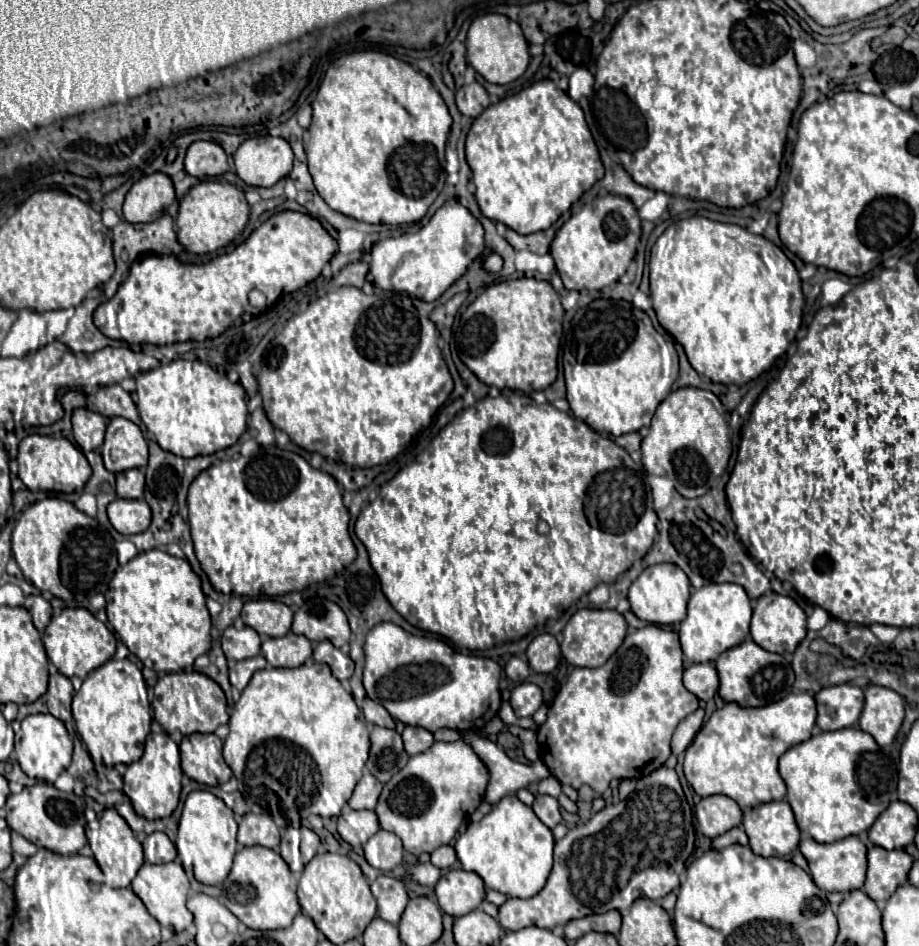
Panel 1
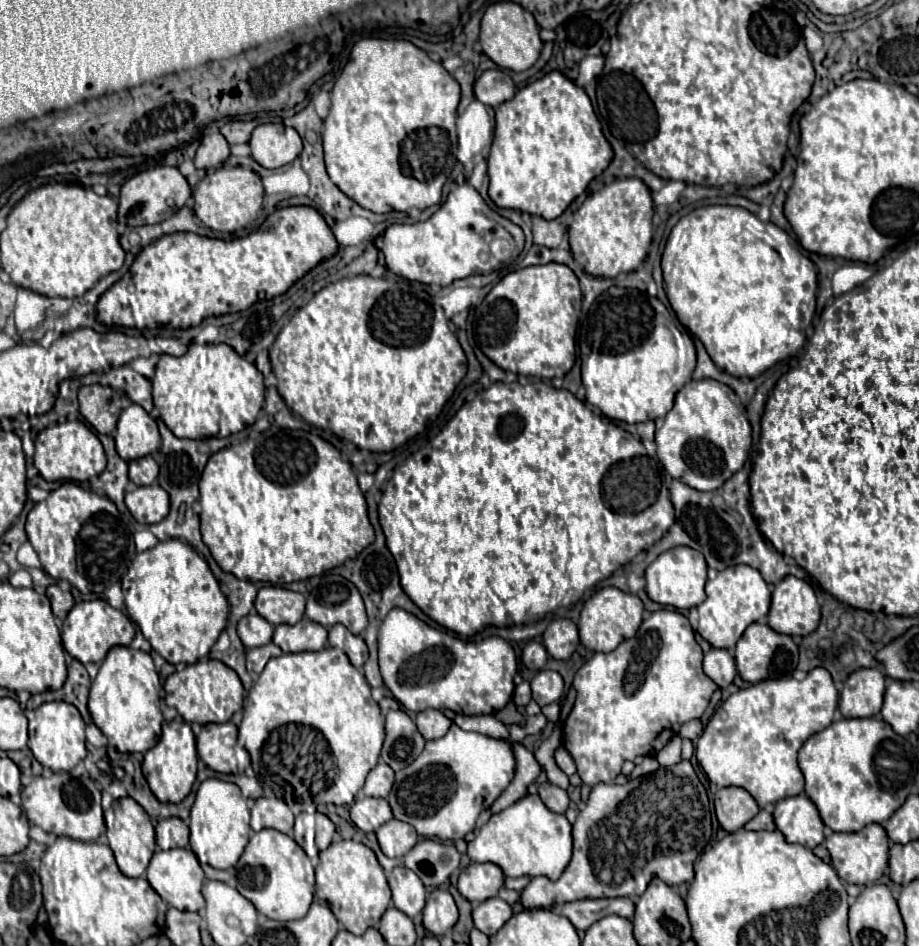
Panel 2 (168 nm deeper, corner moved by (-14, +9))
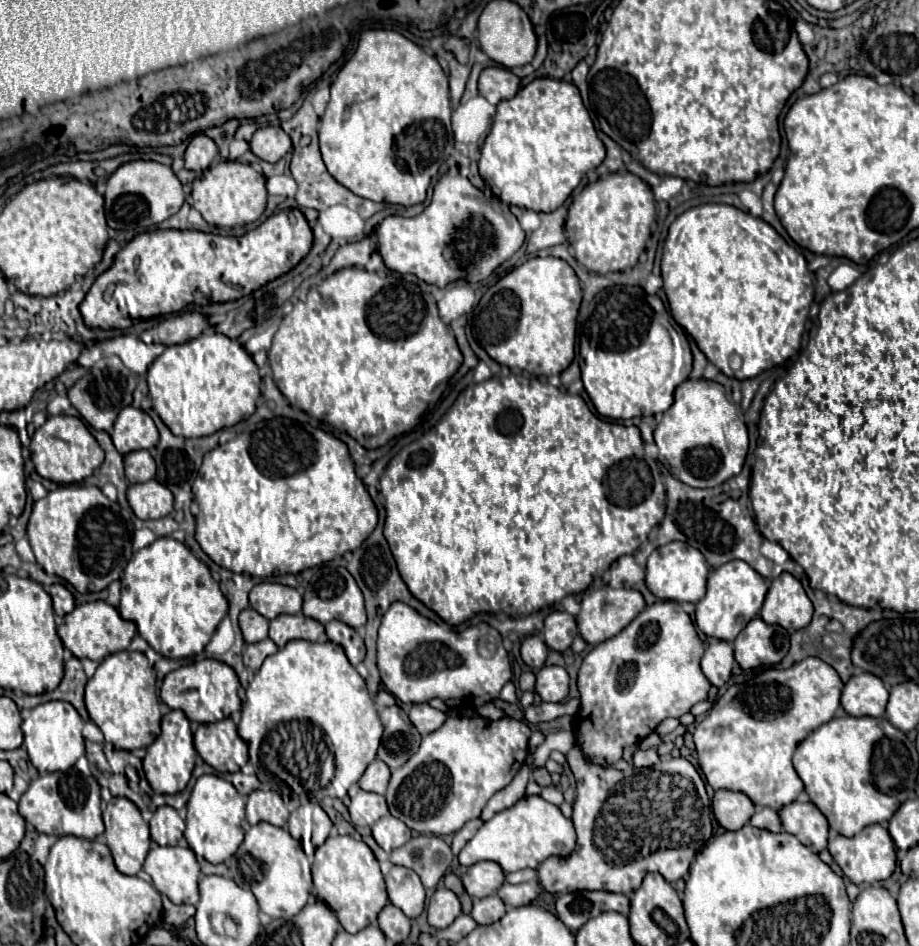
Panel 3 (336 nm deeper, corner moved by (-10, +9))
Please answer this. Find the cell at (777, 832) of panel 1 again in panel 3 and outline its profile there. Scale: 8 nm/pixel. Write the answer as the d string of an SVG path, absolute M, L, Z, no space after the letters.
M792 802L780 810L782 826L794 834L812 852L826 850L828 844L828 820L812 802Z

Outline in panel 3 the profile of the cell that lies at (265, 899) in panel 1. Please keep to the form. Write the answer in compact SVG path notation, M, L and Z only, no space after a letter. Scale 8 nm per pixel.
M258 822L246 832L244 842L232 856L234 880L248 886L256 896L260 910L270 918L286 918L298 914L312 890L310 862L302 850L302 844L290 836L288 830L272 826L268 822Z

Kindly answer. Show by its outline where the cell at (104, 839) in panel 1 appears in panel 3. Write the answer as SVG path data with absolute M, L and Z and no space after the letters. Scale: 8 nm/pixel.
M112 798L112 802L102 812L102 818L104 818L104 824L106 824L106 832L104 832L106 844L108 844L108 848L110 848L112 856L114 856L116 868L122 874L130 874L130 876L138 874L142 864L144 864L144 858L148 854L148 848L150 848L148 824L140 816L140 810L128 798Z

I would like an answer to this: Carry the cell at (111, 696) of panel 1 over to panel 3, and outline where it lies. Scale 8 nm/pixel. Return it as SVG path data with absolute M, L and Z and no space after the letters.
M122 650L106 656L86 684L86 708L90 718L102 730L106 742L118 750L136 750L150 746L160 734L160 702L157 679L142 652Z

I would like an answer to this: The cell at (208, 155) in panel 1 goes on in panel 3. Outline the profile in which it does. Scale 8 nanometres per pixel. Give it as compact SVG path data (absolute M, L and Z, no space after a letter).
M196 134L184 152L186 168L188 170L206 170L216 154L218 154L218 146L214 144L214 140L204 134Z

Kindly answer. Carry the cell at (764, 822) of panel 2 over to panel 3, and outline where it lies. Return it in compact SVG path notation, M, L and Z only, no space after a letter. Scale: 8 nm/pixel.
M758 808L756 814L750 818L750 824L754 824L756 828L766 828L770 832L782 832L780 816L772 808Z

